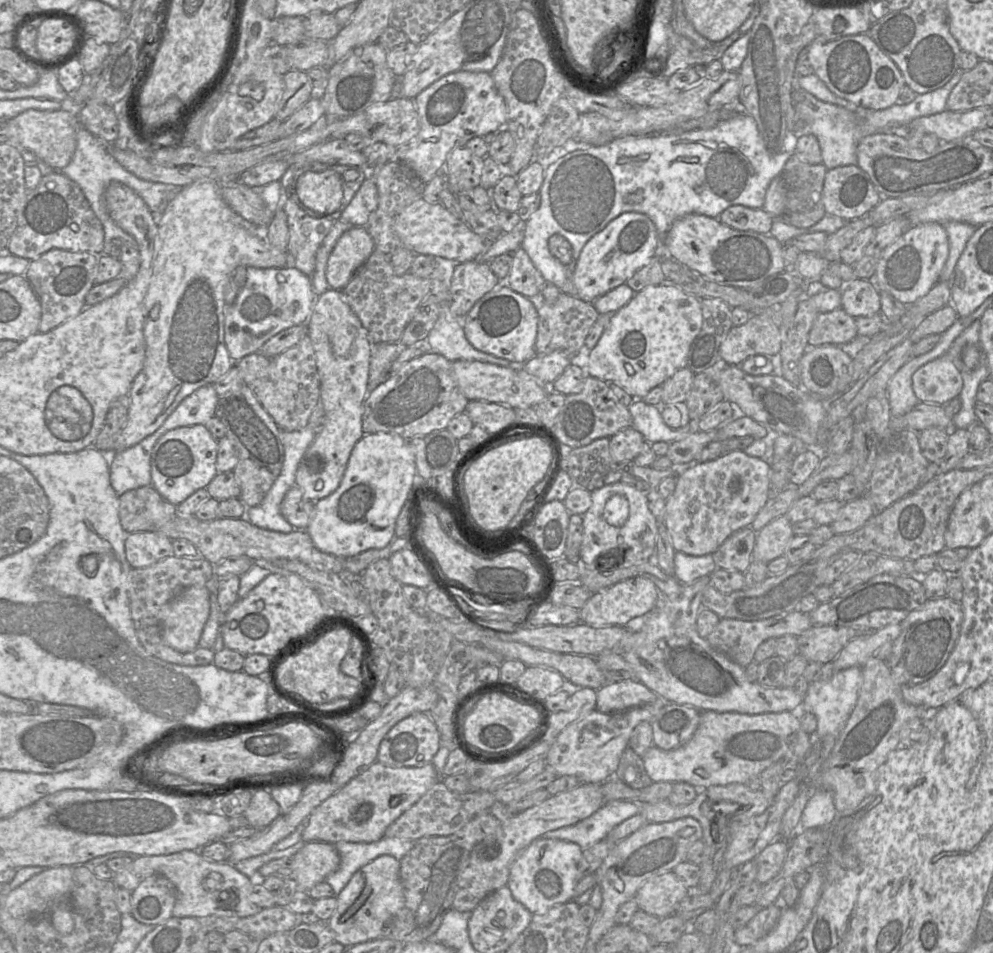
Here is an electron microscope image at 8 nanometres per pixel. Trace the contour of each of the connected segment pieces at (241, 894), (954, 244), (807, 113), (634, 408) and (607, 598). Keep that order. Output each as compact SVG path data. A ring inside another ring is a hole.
M184 850L169 855L141 856L123 870L115 873L112 881L116 887L133 892L142 881L154 874L165 876L176 889L177 900L172 911L173 917L246 918L261 910L250 900L256 880L249 879L230 862L215 862L206 859L200 851Z
M951 221L945 223L944 228L949 239L949 256L940 273L939 281L949 281L949 279L951 279L956 263L977 227L966 223Z
M958 70L944 86L932 92L918 94L908 104L894 104L879 110L858 108L853 102L831 92L816 74L811 74L798 77L797 84L801 89L813 95L810 96L802 90L795 90L793 91L793 102L795 103L797 116L808 127L808 133L817 137L822 153L822 163L829 170L838 166L857 164L857 145L864 135L906 126L916 118L945 111L948 96L960 81L963 72L963 70ZM797 101L800 102L796 103Z
M636 399L628 408L632 416L631 427L639 431L650 444L671 443L694 433L688 424L677 429L670 428L662 418L661 407L647 404L642 399Z
M636 576L622 580L608 588L593 593L580 608L581 622L592 627L622 626L633 618L652 611L658 604L661 593L647 577Z

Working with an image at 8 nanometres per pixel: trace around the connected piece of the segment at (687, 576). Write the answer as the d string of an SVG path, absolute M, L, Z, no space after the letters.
M677 551L674 563L674 576L682 584L695 582L699 578L709 576L717 569L711 554L694 556Z

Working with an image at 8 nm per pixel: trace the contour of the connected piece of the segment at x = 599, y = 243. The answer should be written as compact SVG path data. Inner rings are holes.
M638 212L619 215L582 248L572 271L577 297L593 303L598 297L626 283L658 254L660 245L660 235L647 215Z

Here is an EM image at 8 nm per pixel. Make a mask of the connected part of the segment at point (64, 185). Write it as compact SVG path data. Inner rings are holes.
M59 172L43 176L36 188L27 190L18 210L16 229L7 245L7 253L29 261L51 249L94 254L103 254L104 249L104 229L100 220L79 185Z

